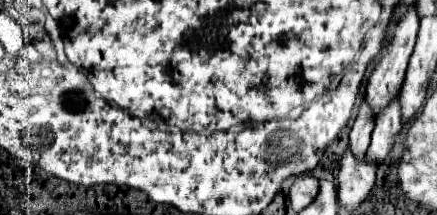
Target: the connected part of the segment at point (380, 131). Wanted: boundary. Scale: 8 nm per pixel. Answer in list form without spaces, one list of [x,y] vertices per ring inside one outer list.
[[[394,99],[380,115],[376,117],[376,127],[372,131],[372,143],[368,147],[368,157],[380,163],[392,149],[396,133],[402,129],[402,107],[400,99]]]

